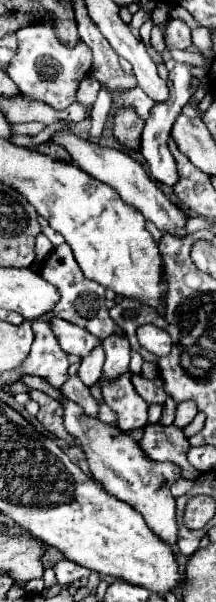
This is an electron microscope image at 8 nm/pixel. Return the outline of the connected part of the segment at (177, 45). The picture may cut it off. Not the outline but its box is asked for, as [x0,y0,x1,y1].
[165,20,191,50]

